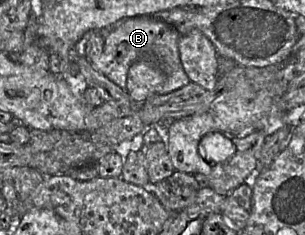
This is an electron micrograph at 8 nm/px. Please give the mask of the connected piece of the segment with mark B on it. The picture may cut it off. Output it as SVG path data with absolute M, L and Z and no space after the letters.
M152 16L128 18L114 26L114 28L105 32L105 44L101 56L89 60L93 67L110 81L126 90L130 67L137 61L149 59L164 74L164 82L158 87L156 94L167 94L190 83L180 61L178 42L181 35L176 28L154 19Z

